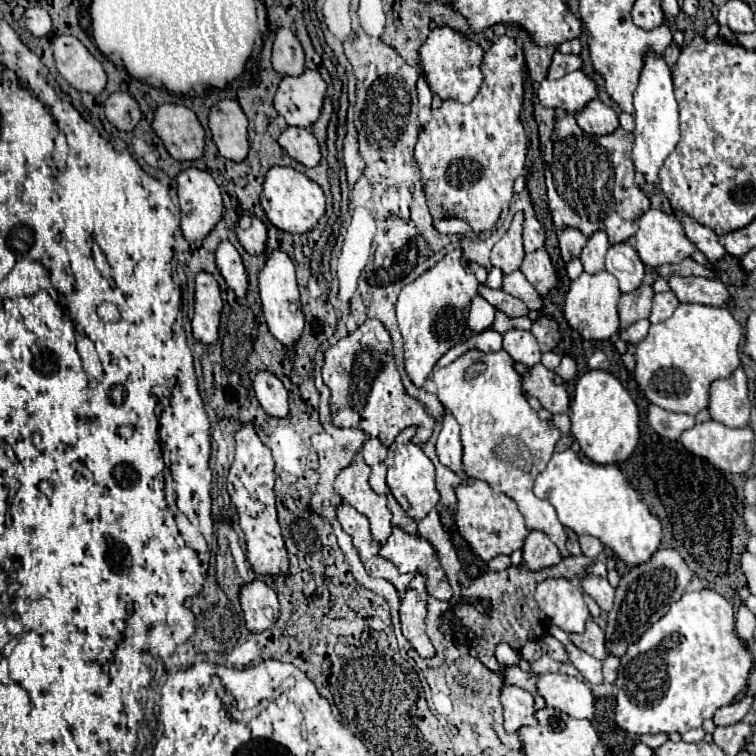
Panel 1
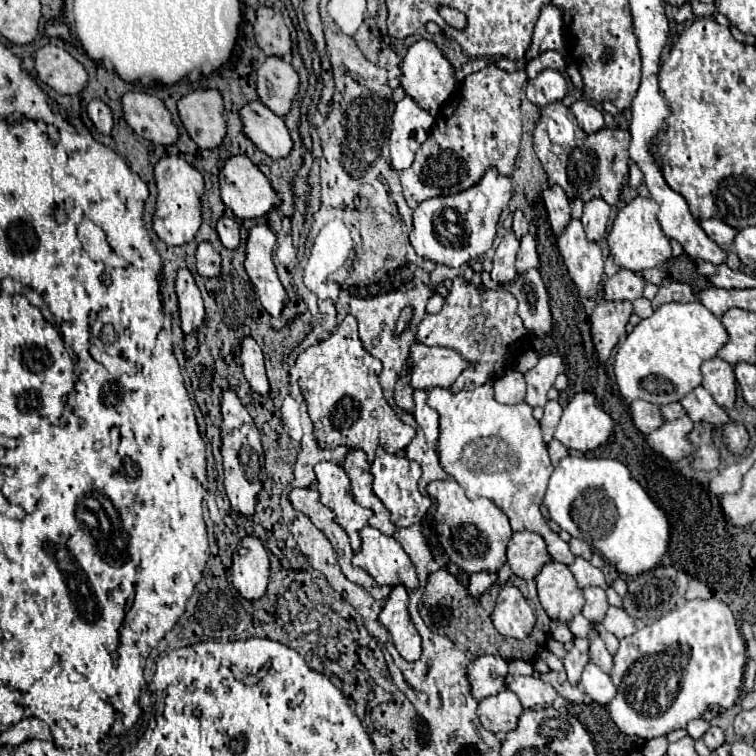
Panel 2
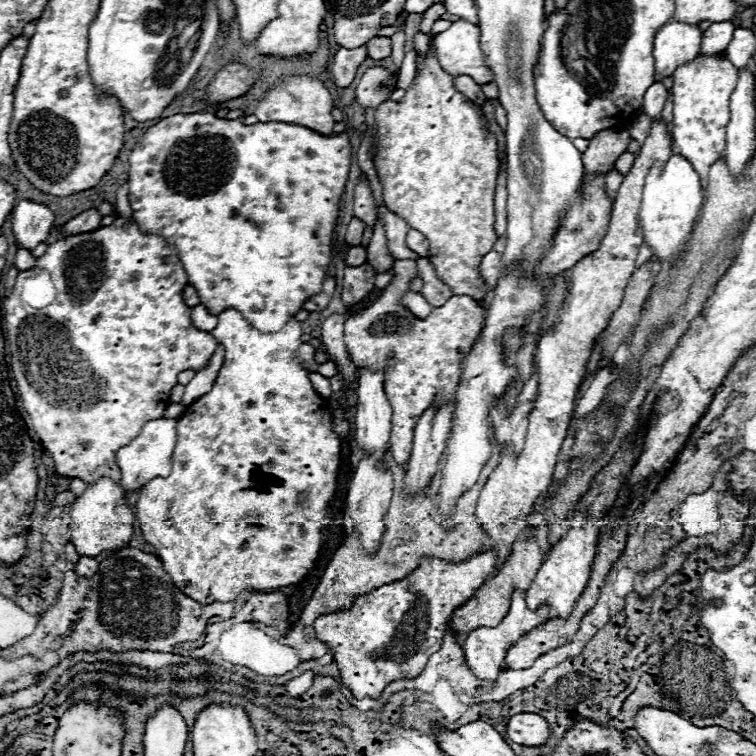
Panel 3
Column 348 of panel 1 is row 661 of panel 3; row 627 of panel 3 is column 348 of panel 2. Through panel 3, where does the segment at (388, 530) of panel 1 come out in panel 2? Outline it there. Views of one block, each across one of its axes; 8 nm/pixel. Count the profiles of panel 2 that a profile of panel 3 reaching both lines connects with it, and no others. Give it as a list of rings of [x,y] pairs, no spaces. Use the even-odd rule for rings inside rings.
[[[318,462],[316,472],[316,490],[320,492],[320,502],[336,514],[336,524],[340,524],[350,536],[350,546],[354,552],[360,550],[358,530],[366,526],[372,510],[362,508],[348,496],[348,478],[342,466],[330,462]]]

